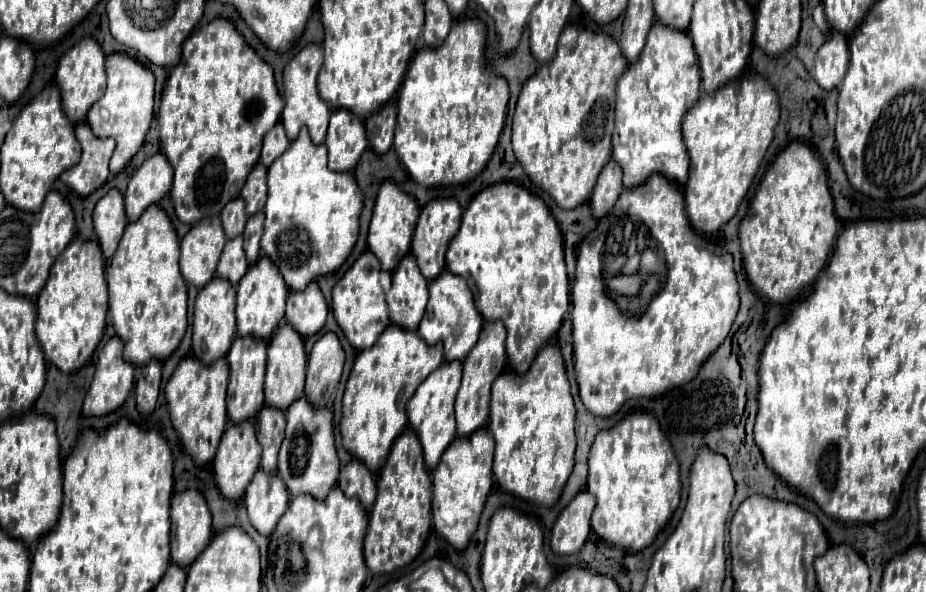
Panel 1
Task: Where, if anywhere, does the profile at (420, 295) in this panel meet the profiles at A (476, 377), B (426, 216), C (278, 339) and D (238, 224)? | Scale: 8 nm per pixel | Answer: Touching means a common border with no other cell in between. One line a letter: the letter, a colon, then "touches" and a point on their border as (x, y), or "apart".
A: apart
B: touches (418, 266)
C: apart
D: apart

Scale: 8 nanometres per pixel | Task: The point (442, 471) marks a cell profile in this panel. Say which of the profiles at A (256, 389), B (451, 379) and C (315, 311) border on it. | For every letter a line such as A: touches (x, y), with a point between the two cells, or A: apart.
A: apart
B: touches (443, 453)
C: apart

